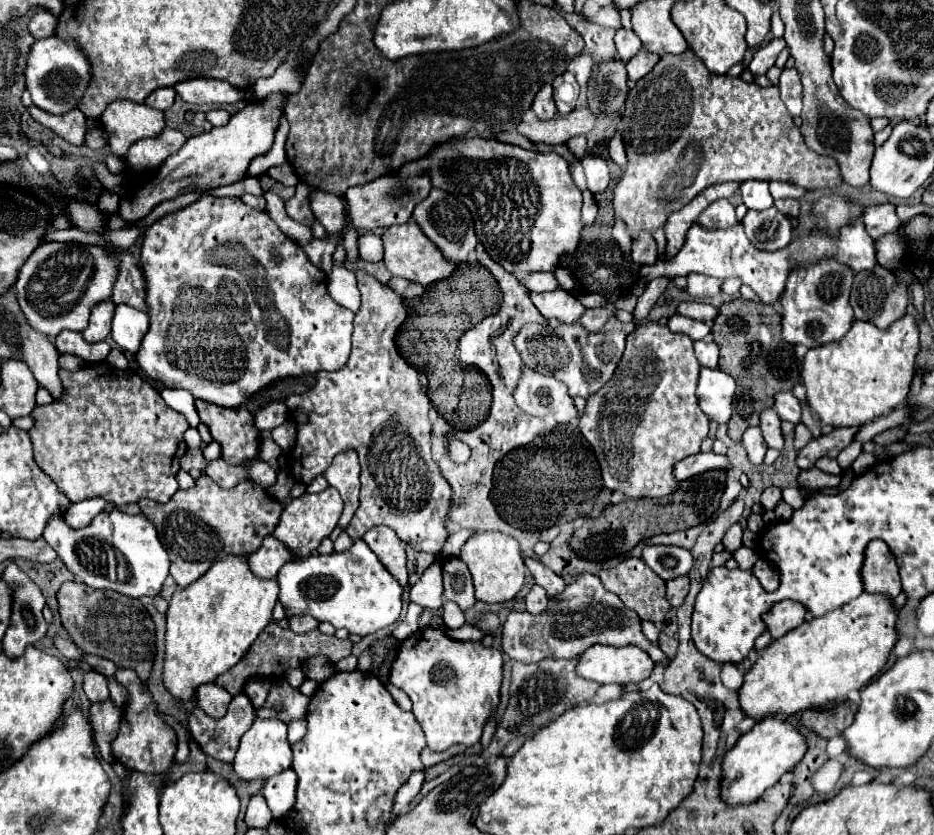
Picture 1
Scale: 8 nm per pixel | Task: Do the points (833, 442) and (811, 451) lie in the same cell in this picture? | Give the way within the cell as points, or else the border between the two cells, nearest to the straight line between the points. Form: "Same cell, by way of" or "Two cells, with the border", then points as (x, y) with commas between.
Same cell, by way of (822, 448)

